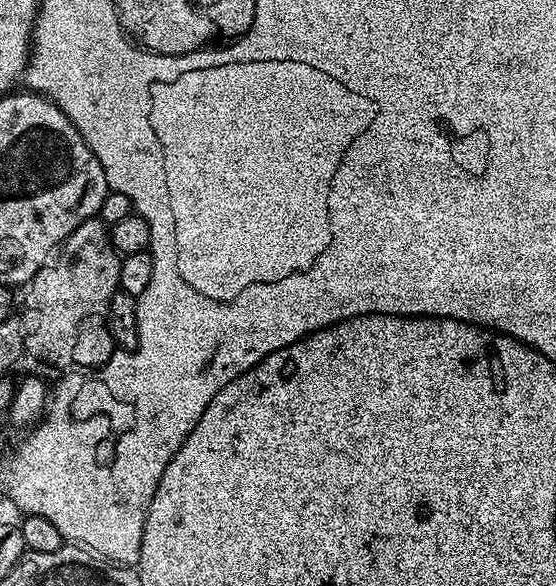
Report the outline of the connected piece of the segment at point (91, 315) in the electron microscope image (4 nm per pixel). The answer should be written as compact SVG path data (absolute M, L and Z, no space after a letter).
M96 217L87 219L51 253L34 277L27 291L27 308L21 312L23 321L23 349L28 356L44 359L51 367L63 369L94 369L111 360L117 348L107 331L107 310L109 301L119 290L120 254L111 243L108 224Z

